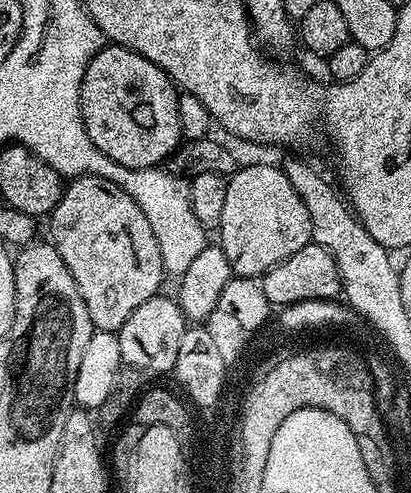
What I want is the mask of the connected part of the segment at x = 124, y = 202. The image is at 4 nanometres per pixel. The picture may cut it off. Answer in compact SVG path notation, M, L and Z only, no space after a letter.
M89 174L71 179L47 222L48 230L52 233L50 241L56 247L58 256L62 256L70 276L74 276L74 284L97 331L118 332L122 324L130 320L134 308L142 308L146 300L161 293L160 285L166 279L166 271L162 264L162 252L158 252L158 240L154 240L154 232L146 216L142 216L142 208L138 208L138 204L134 204L134 200L130 200L130 196L126 196L118 184L110 184L110 180Z

